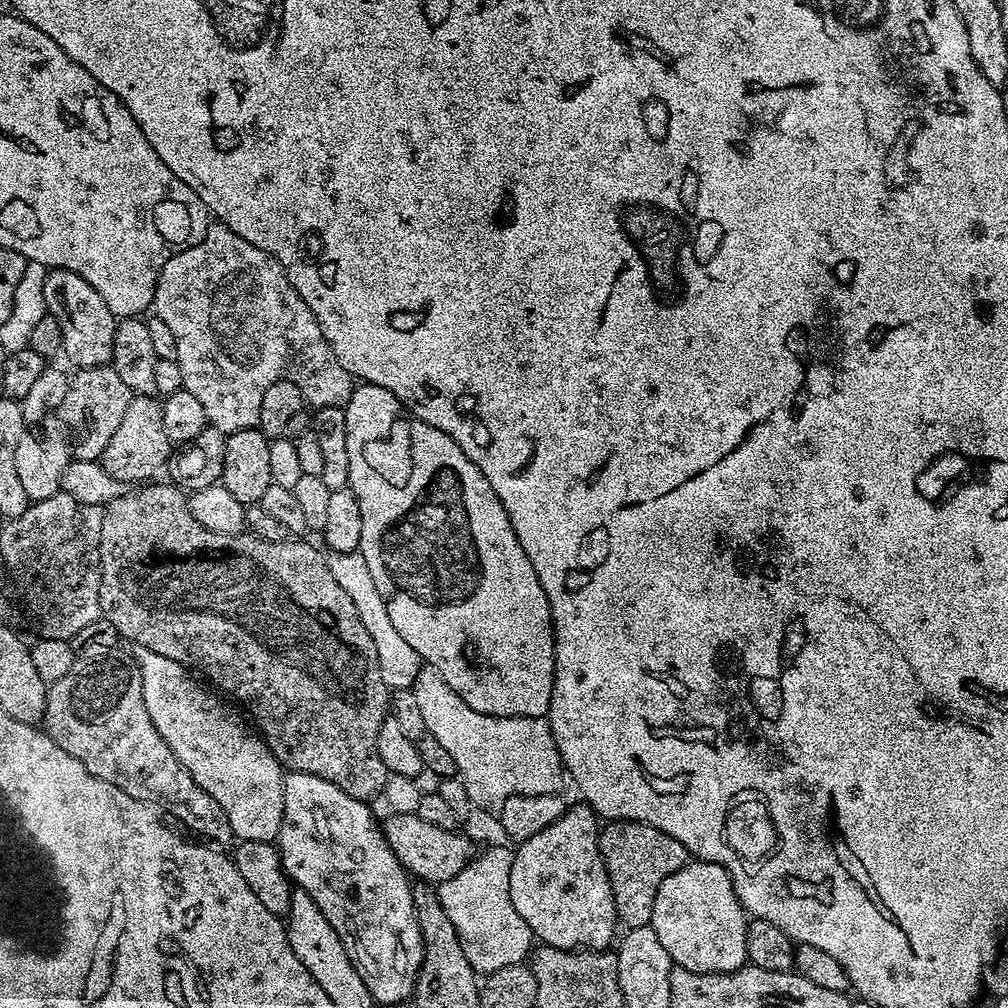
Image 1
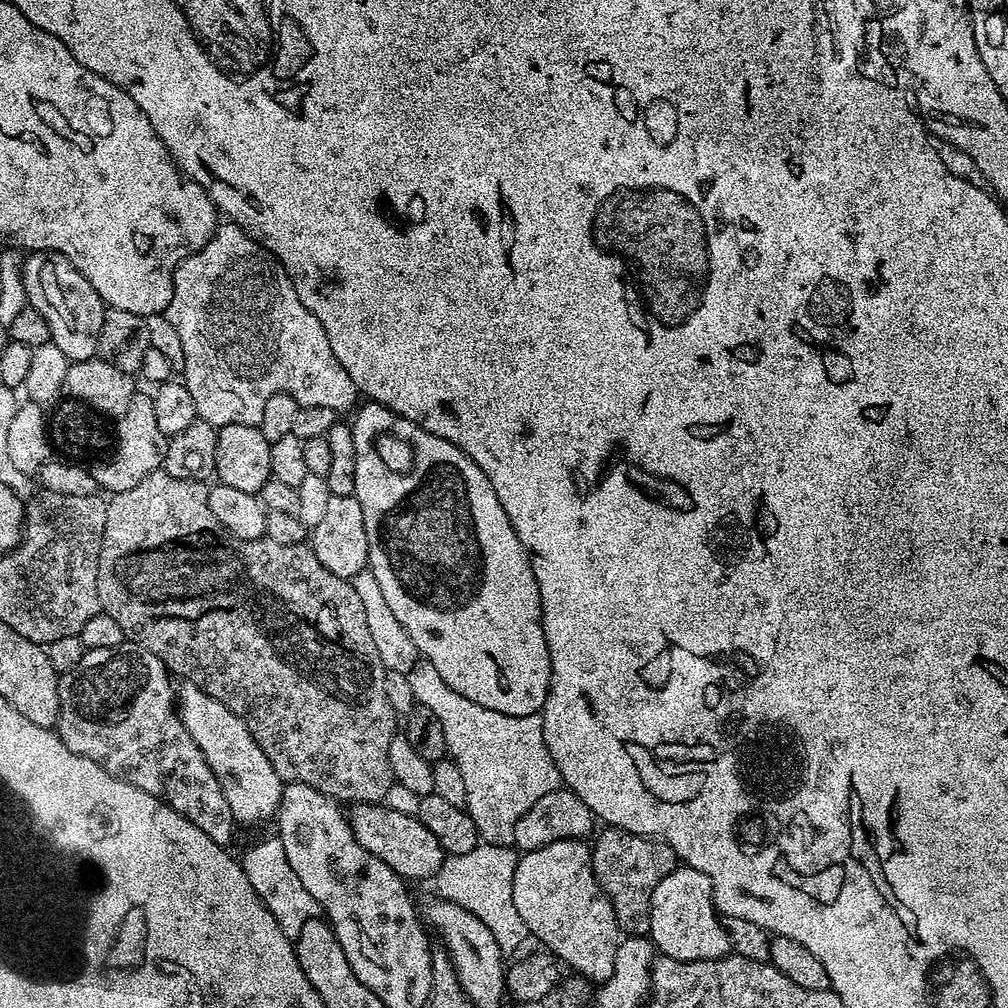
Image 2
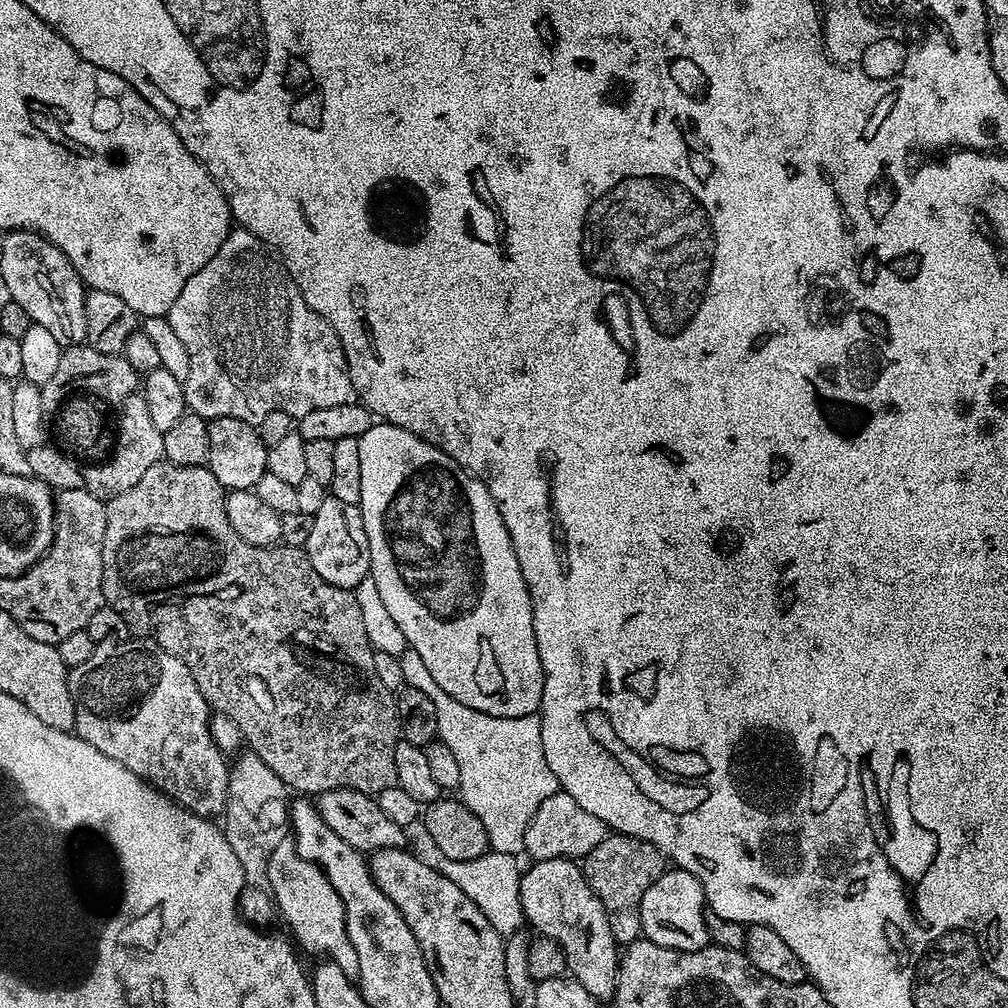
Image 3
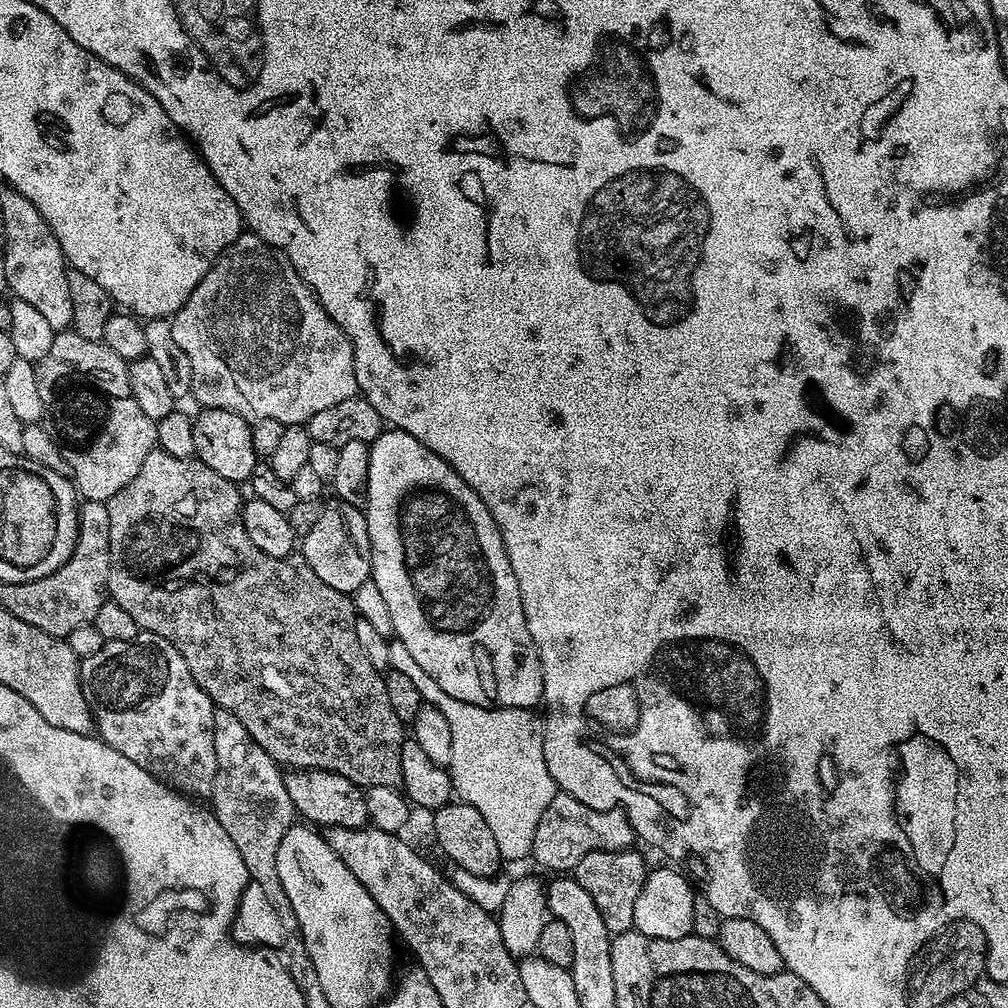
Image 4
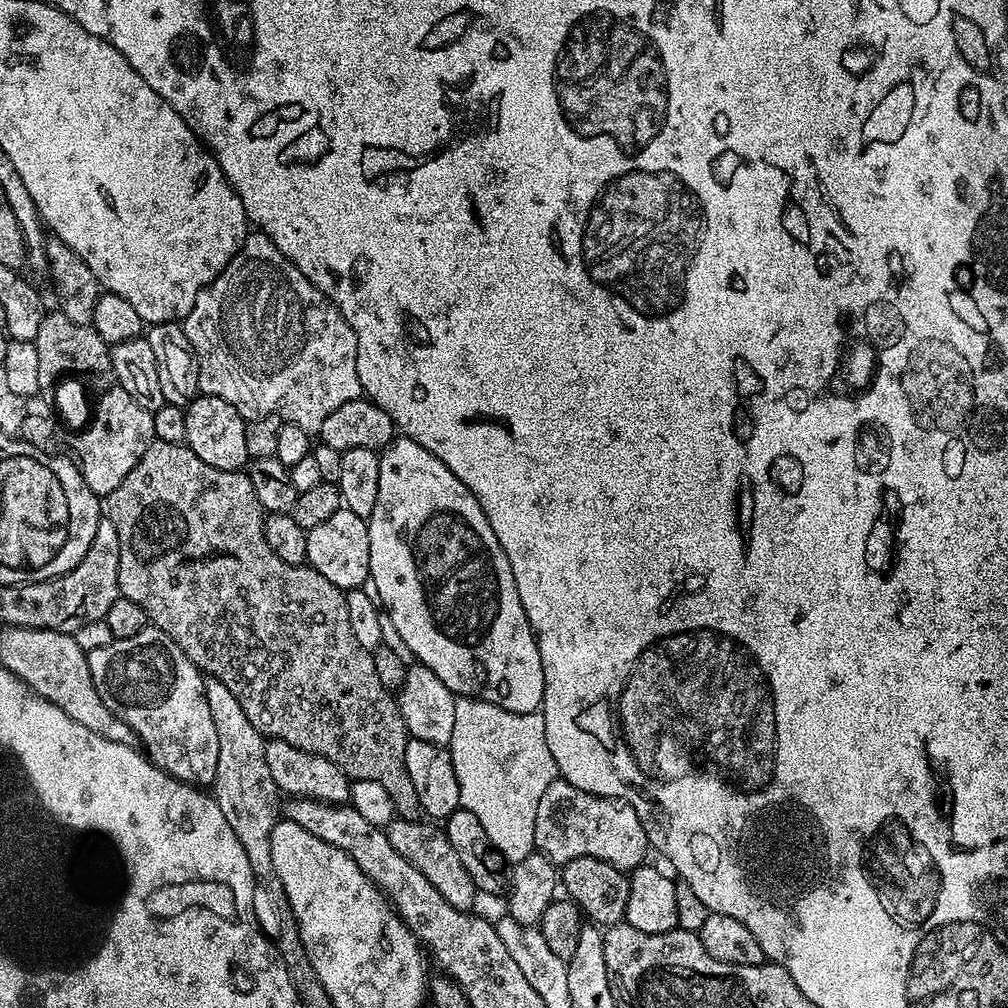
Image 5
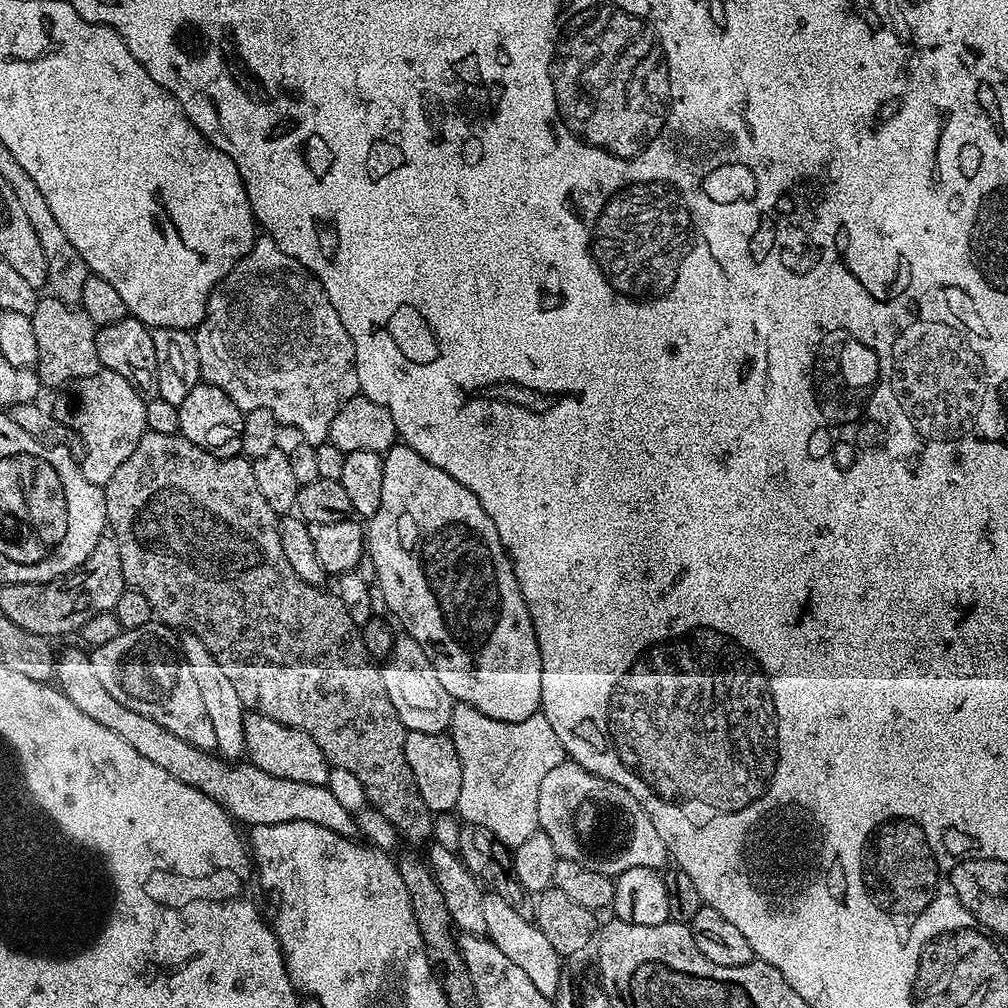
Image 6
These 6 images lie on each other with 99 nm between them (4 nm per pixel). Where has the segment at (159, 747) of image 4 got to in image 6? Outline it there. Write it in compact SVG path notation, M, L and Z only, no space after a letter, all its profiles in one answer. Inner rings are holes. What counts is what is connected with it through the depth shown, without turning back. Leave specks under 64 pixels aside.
M153 622L138 626L138 630L121 630L118 638L106 642L106 646L91 649L90 655L94 674L98 674L98 682L106 686L106 694L118 698L122 706L130 706L134 714L154 718L158 726L166 726L170 734L178 734L178 738L190 742L190 746L215 749L214 726L206 715L194 674L180 653L180 636L167 624Z

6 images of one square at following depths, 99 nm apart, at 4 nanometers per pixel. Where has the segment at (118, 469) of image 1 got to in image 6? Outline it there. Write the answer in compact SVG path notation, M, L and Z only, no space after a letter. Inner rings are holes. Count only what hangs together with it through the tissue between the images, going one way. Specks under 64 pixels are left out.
M101 370L90 374L90 378L75 381L76 388L76 424L78 440L84 443L84 457L78 463L86 482L108 484L118 471L118 466L134 454L134 446L148 431L146 422L146 400L122 374Z

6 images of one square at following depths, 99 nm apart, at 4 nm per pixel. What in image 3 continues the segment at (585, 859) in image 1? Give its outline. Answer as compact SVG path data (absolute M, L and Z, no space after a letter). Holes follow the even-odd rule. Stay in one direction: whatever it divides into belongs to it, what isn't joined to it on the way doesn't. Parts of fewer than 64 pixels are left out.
M554 857L549 860L538 860L529 863L529 868L523 869L520 877L520 901L522 902L522 910L524 911L524 919L528 924L536 924L536 932L541 936L550 938L554 942L558 942L558 946L562 946L564 956L568 960L567 971L570 973L571 979L577 980L582 986L586 986L586 990L594 999L601 1002L611 1001L616 994L616 972L620 968L620 956L618 955L618 945L614 934L610 934L610 922L606 918L606 910L602 910L602 902L598 902L598 894L594 894L594 890L590 890L590 882L586 882L583 867L575 859L564 859L562 857Z

